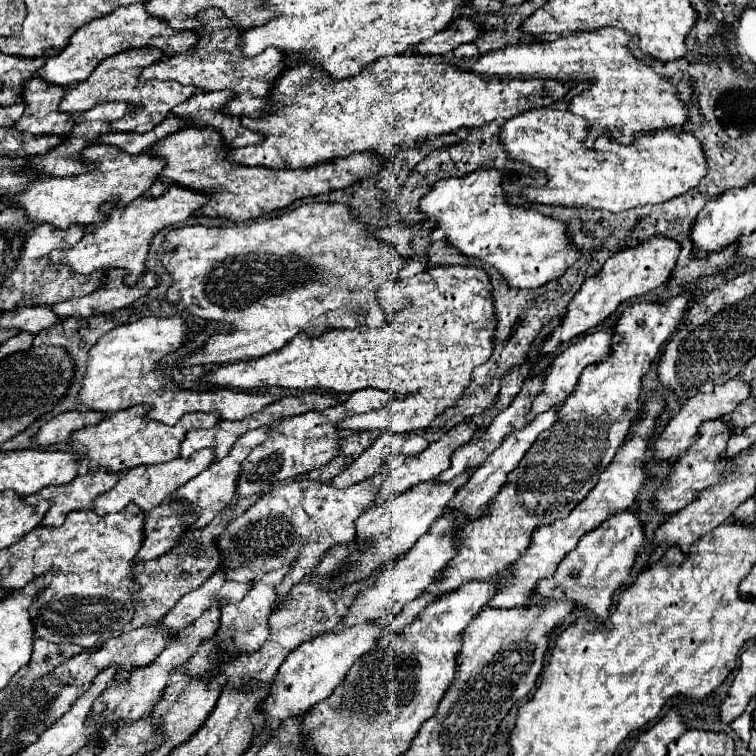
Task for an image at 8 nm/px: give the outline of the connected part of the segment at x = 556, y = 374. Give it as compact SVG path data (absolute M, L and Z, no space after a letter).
M595 331L591 335L585 335L581 337L579 341L567 345L555 359L555 363L551 365L551 369L547 371L545 375L545 381L543 381L543 391L537 395L537 399L533 401L533 409L527 413L527 421L533 421L537 415L549 411L549 409L555 409L555 407L561 407L565 403L565 399L573 393L577 381L579 381L579 375L583 373L583 369L591 363L597 363L601 359L605 359L611 351L611 337L613 337L613 331Z

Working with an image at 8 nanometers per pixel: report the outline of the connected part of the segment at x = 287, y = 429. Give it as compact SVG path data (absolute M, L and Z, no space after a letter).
M363 389L363 391L353 393L345 403L339 403L325 411L309 411L297 417L291 417L289 421L277 421L277 425L271 425L273 433L269 435L269 439L261 443L257 449L253 449L253 453L247 457L241 469L239 483L237 483L237 495L251 497L253 493L263 493L267 487L271 487L271 483L275 485L279 481L285 481L295 475L303 475L303 473L309 473L313 469L327 465L333 459L333 453L335 457L341 453L337 422L355 413L379 409L381 405L389 401L389 397L391 397L389 391Z

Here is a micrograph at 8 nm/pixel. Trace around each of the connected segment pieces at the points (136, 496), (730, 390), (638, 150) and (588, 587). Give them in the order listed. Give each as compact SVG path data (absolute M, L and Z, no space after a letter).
M201 449L197 453L193 453L191 457L183 459L183 457L177 457L169 463L163 463L163 465L149 465L149 467L133 467L129 469L121 479L119 483L103 493L101 497L95 499L93 503L93 509L95 513L99 515L105 515L105 513L115 513L115 511L123 511L127 507L127 503L137 503L145 513L149 513L151 509L155 509L163 499L167 499L169 495L173 495L181 485L185 485L189 479L197 477L201 471L205 471L215 459L213 459L215 451L213 449Z
M731 379L725 385L717 385L713 389L713 393L709 393L709 395L705 395L705 393L693 395L687 403L683 403L683 407L677 411L677 415L673 415L669 419L663 433L655 439L653 459L667 461L671 457L679 457L681 453L685 453L685 449L689 449L689 445L693 443L693 437L697 437L697 429L701 423L705 423L709 419L717 419L717 417L729 417L733 413L733 409L741 401L745 401L745 397L749 397L749 387L745 383L741 383L741 379Z
M551 107L531 109L505 121L501 143L507 153L547 175L545 187L527 189L523 199L619 213L639 205L665 203L697 187L707 175L703 147L689 131L663 129L641 137L641 141L633 141L633 145L617 145L609 137L599 137L595 149L589 149L585 145L589 127L587 119Z
M633 511L617 513L609 517L609 521L601 525L601 529L595 529L593 533L587 533L587 537L581 537L579 545L565 555L557 571L535 585L531 597L569 599L577 607L591 609L599 619L607 619L613 593L627 581L631 565L635 561L637 551L643 547L643 541L645 541L645 533L639 515Z

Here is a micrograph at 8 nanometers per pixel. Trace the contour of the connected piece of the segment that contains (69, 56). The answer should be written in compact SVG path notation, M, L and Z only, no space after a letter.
M135 3L135 5L119 7L117 11L81 27L71 37L69 45L65 49L61 49L57 55L49 57L45 67L41 71L37 71L35 75L45 79L51 85L69 87L75 81L77 83L85 81L103 59L113 57L121 51L137 49L137 47L157 47L157 49L163 49L165 55L173 57L177 53L191 51L197 45L197 41L199 41L199 35L195 31L175 31L173 27L169 27L169 23L163 17L151 15L151 13L147 13L143 3Z

